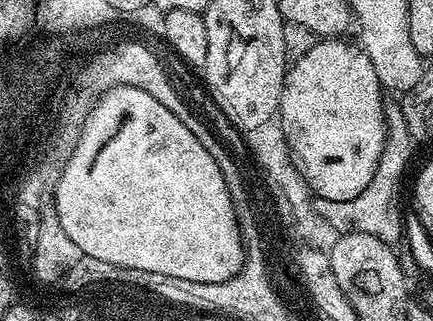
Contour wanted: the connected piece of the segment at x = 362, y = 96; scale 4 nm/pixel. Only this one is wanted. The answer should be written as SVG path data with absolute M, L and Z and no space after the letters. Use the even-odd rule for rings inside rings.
M319 39L311 45L299 58L290 62L287 74L283 80L283 94L279 99L279 112L277 114L279 121L284 127L284 138L287 140L288 151L291 153L291 159L294 161L296 171L308 183L308 187L316 198L325 201L348 201L365 187L372 184L375 180L375 168L378 165L378 157L383 150L383 138L385 136L385 126L383 123L383 106L385 104L385 93L377 79L377 71L373 71L373 63L369 63L369 55L358 44L350 45L347 39Z

